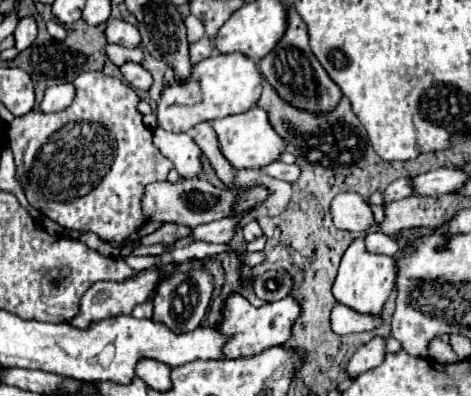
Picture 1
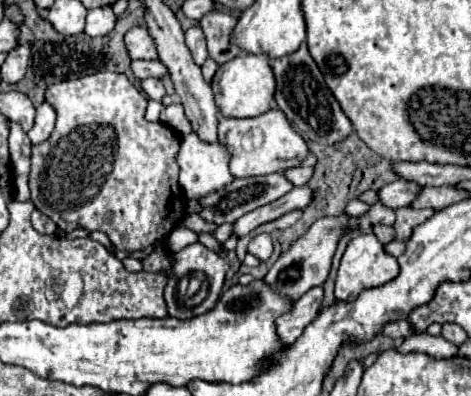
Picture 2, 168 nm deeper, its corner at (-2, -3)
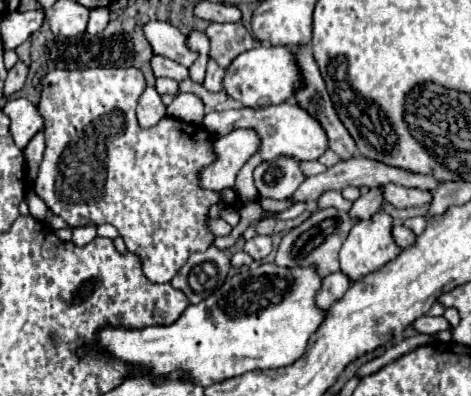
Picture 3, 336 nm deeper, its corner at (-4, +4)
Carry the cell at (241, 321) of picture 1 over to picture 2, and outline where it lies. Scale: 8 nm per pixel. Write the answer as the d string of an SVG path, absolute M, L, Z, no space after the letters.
M312 287L306 295L302 295L302 299L294 303L294 307L290 307L290 311L286 311L286 315L278 317L276 323L278 339L282 339L282 343L286 345L292 345L302 335L302 331L316 319L320 305L322 287Z

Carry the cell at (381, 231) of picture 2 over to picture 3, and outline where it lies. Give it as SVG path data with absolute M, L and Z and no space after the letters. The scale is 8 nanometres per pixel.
M396 224L396 226L394 226L394 240L396 240L396 244L398 244L400 248L408 248L408 246L414 244L416 234L414 234L410 228L406 228L406 226L402 226L402 224Z

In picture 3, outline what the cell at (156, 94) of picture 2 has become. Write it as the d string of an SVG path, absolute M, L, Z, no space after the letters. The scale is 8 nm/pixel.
M158 78L156 80L156 90L158 90L158 94L172 94L172 96L176 96L178 94L178 82L174 82L170 78Z

